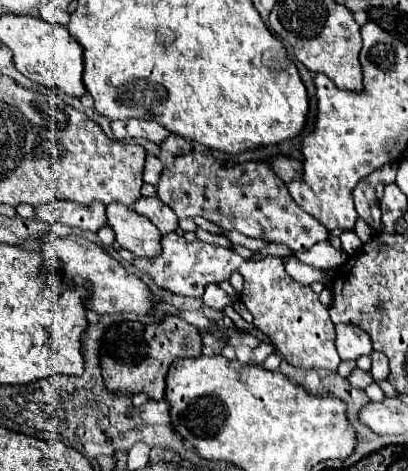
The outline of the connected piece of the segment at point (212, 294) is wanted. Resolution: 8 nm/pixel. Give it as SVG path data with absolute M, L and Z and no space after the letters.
M208 284L206 286L206 292L202 296L202 302L210 308L216 308L216 310L224 310L226 306L232 306L232 298L218 286L218 284Z

